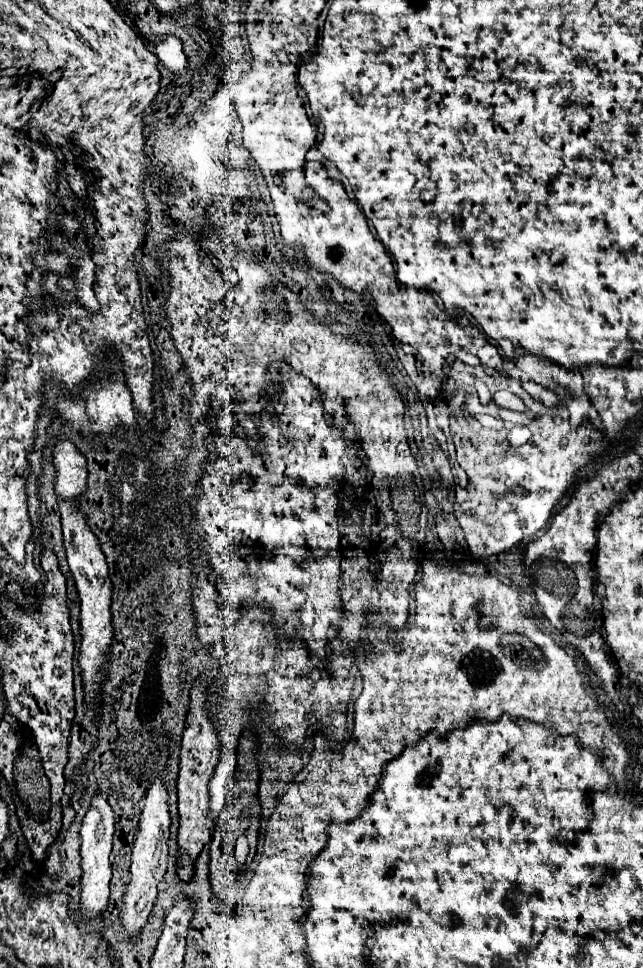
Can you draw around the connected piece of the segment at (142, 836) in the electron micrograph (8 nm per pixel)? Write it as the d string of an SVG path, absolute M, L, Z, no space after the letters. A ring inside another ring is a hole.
M160 778L154 780L154 784L150 786L146 800L144 800L144 810L140 814L140 834L136 838L136 844L132 848L132 866L130 866L130 874L132 880L126 886L126 894L122 898L122 910L120 910L120 922L126 930L126 934L130 936L130 940L134 940L140 930L144 928L148 914L154 906L156 900L156 886L158 882L164 878L166 872L166 856L168 856L168 836L170 836L170 814L168 814L168 792L166 786Z

